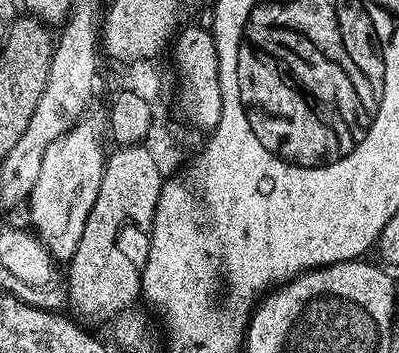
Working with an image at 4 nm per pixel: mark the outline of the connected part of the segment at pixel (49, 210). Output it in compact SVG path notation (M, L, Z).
M93 113L79 119L71 131L64 133L52 145L48 145L48 153L44 157L44 165L40 165L40 178L36 180L36 189L28 196L30 203L30 223L42 244L45 245L55 260L69 261L76 253L76 245L80 245L80 237L84 237L84 221L88 221L88 213L92 213L92 205L96 205L96 193L100 193L104 154L102 155L102 135L104 119Z

